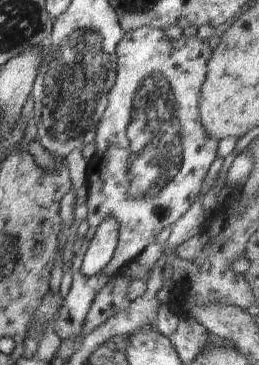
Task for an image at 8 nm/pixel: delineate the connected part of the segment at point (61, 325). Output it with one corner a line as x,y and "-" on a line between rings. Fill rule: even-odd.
145,26
132,32
126,32
116,47
116,73
114,83
108,93
108,104
102,113
101,121
96,127
96,152
87,161
86,183
88,189
86,220
89,229
82,242
78,255
72,262
71,290
59,309
59,317
55,321
55,331
63,341
74,339
79,343
82,327
87,311
95,299
95,295
105,287
113,277
119,275
136,257
152,244
160,231
172,227
180,217
197,200
201,185
211,163
215,161
219,141
209,138
200,122
199,98
203,82
206,78
206,65
211,59
212,49
208,42
197,37
181,37
178,41
169,39
161,29
-
127,185
135,187
143,193
143,197
131,197
-
113,216
118,222
120,232
118,242
111,261
97,275
87,277
81,273
82,259
95,235
97,226
103,218

